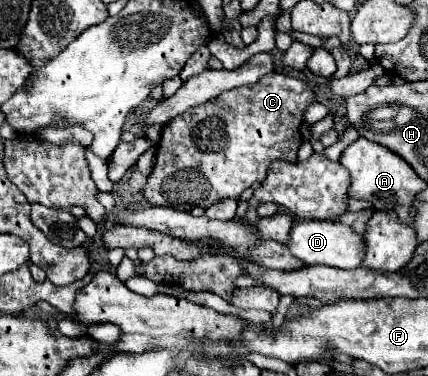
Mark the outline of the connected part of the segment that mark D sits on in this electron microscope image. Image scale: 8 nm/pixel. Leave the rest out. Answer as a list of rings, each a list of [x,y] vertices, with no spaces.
[[[304,220],[298,222],[290,232],[290,252],[306,264],[324,264],[334,268],[358,268],[362,266],[366,240],[356,234],[350,226],[340,222],[320,222],[320,220]]]

